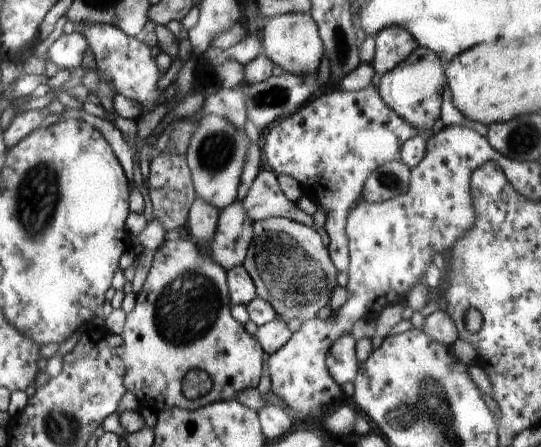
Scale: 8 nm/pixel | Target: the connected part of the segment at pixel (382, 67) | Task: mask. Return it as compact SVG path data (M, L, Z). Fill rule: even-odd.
M383 28L383 32L375 36L371 70L379 74L379 78L387 76L387 72L393 72L403 60L407 60L407 56L411 56L411 52L415 52L415 48L419 48L419 44L403 28Z

